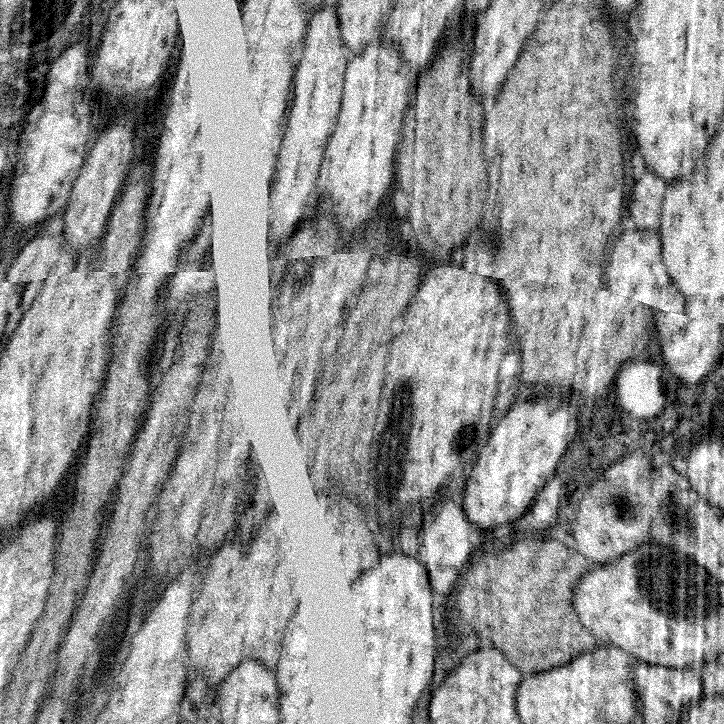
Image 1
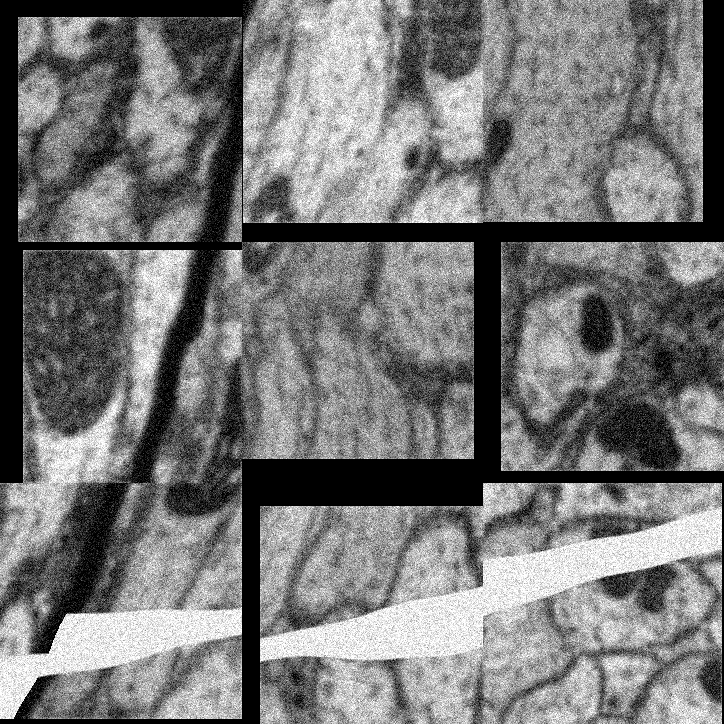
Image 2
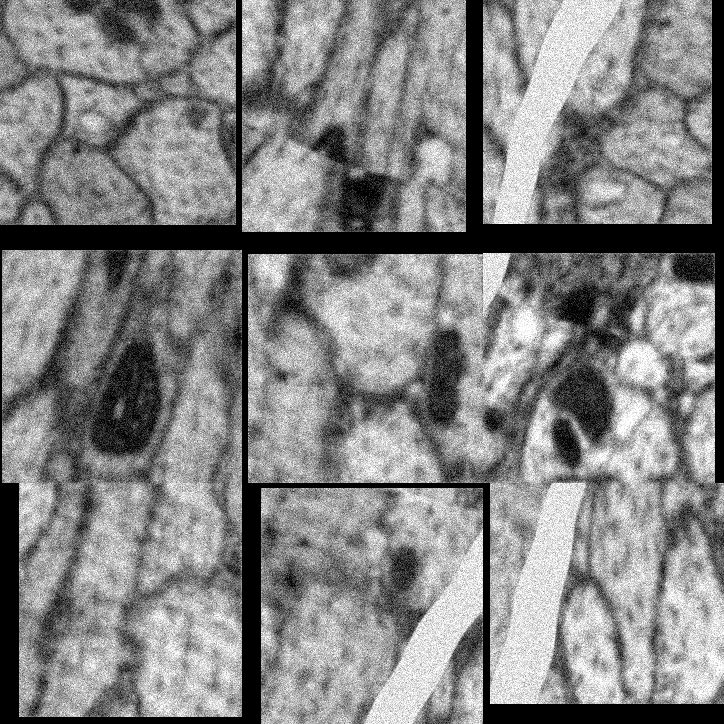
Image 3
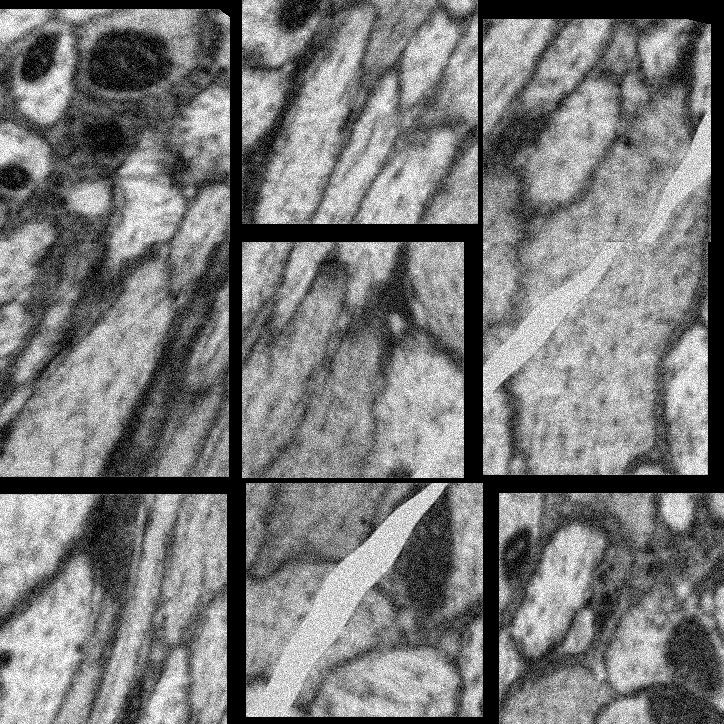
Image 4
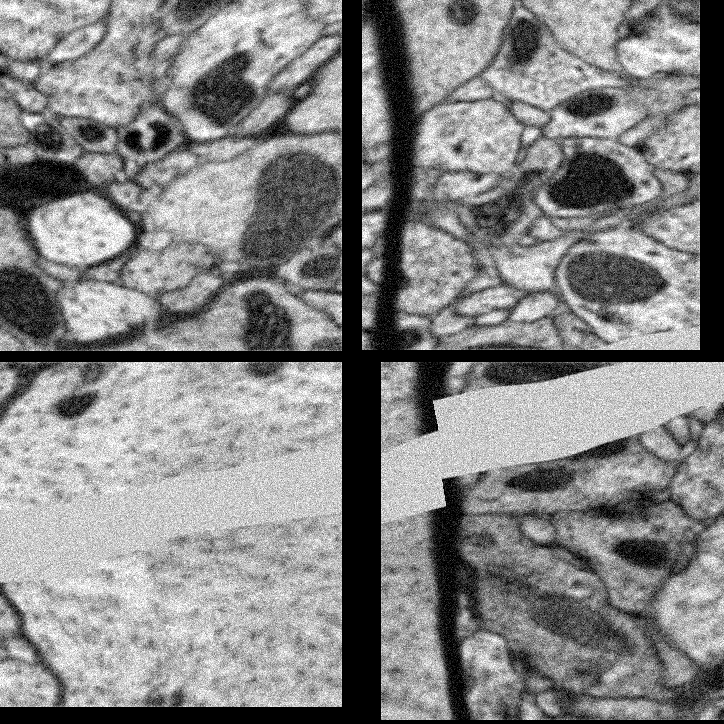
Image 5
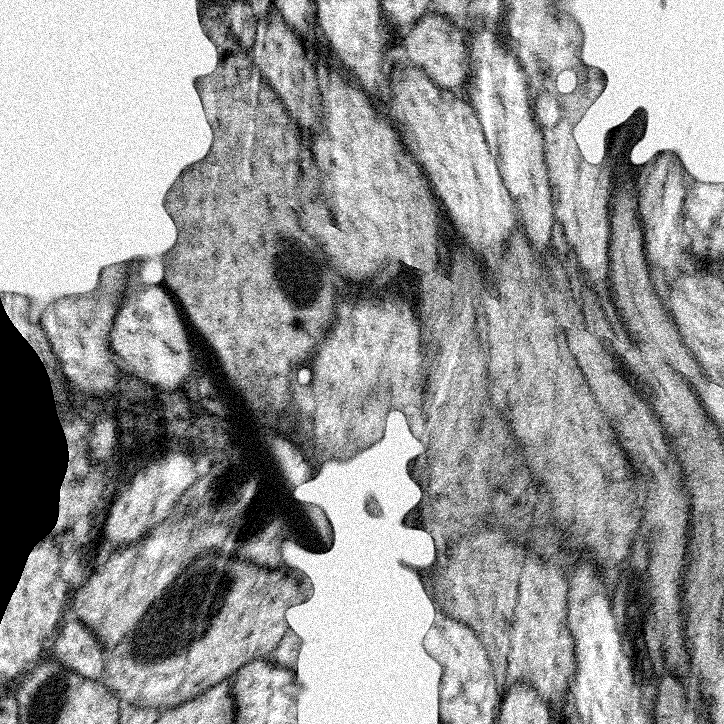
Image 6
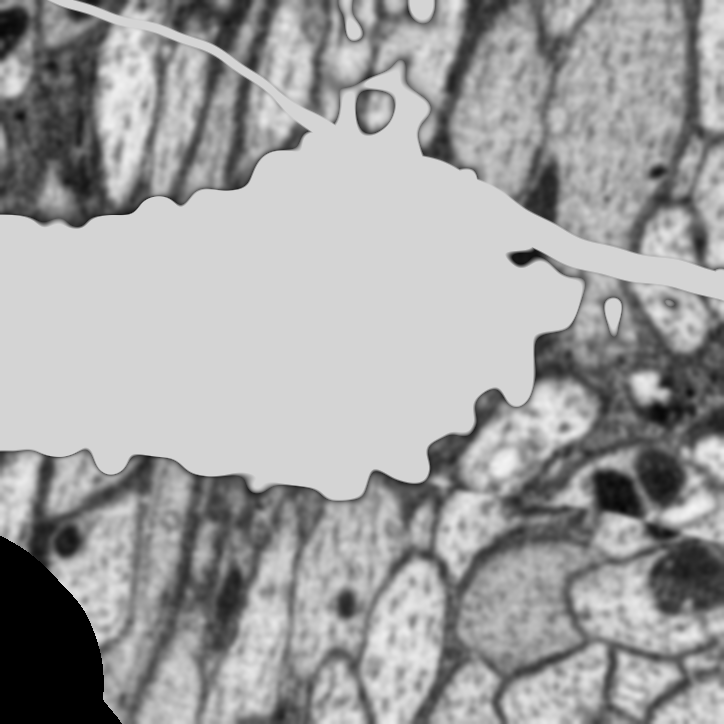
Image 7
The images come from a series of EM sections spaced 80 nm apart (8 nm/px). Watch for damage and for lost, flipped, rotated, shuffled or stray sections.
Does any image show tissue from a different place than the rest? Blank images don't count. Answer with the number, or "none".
5

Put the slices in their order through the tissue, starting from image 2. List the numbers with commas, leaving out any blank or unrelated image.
2, 3, 7, 6, 1, 4

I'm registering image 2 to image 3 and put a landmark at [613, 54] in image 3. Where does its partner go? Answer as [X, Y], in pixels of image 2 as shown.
[464, 696]

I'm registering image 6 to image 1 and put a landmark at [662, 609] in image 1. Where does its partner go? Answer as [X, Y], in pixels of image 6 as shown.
[184, 649]

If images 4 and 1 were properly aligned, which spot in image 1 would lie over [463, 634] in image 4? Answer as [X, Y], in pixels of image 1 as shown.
[423, 542]

